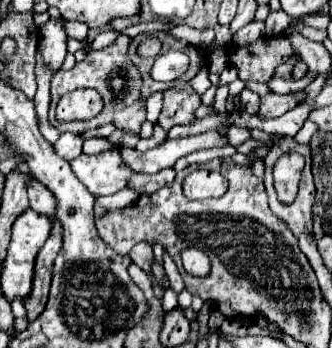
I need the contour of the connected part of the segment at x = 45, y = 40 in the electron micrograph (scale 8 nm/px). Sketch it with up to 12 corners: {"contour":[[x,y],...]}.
{"contour":[[63,18],[41,28],[39,50],[55,72],[67,54]]}

